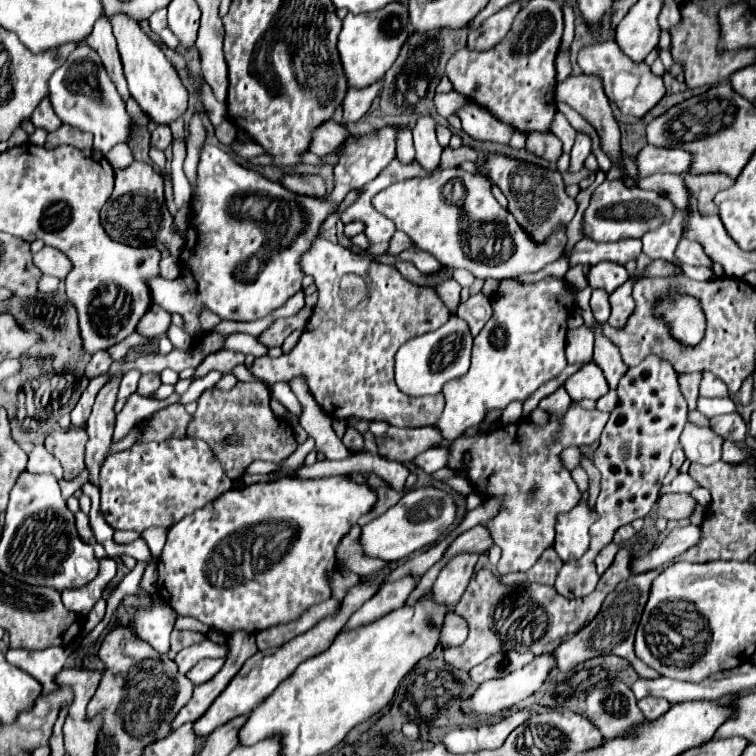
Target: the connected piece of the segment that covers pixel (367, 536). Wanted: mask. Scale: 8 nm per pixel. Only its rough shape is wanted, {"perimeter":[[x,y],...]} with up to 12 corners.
{"perimeter":[[408,490],[360,534],[366,558],[396,562],[454,526],[450,492]]}

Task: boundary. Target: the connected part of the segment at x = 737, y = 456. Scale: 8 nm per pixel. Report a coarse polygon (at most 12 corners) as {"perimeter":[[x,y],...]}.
{"perimeter":[[734,442],[723,443],[721,460],[740,464],[751,456]]}

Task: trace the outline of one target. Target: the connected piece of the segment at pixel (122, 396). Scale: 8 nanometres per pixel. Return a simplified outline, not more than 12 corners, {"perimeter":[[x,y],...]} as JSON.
{"perimeter":[[130,372],[120,380],[116,414],[124,408],[128,396],[136,392],[140,372]]}

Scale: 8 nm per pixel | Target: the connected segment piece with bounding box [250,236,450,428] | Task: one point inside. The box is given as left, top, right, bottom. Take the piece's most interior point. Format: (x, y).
(346, 354)

